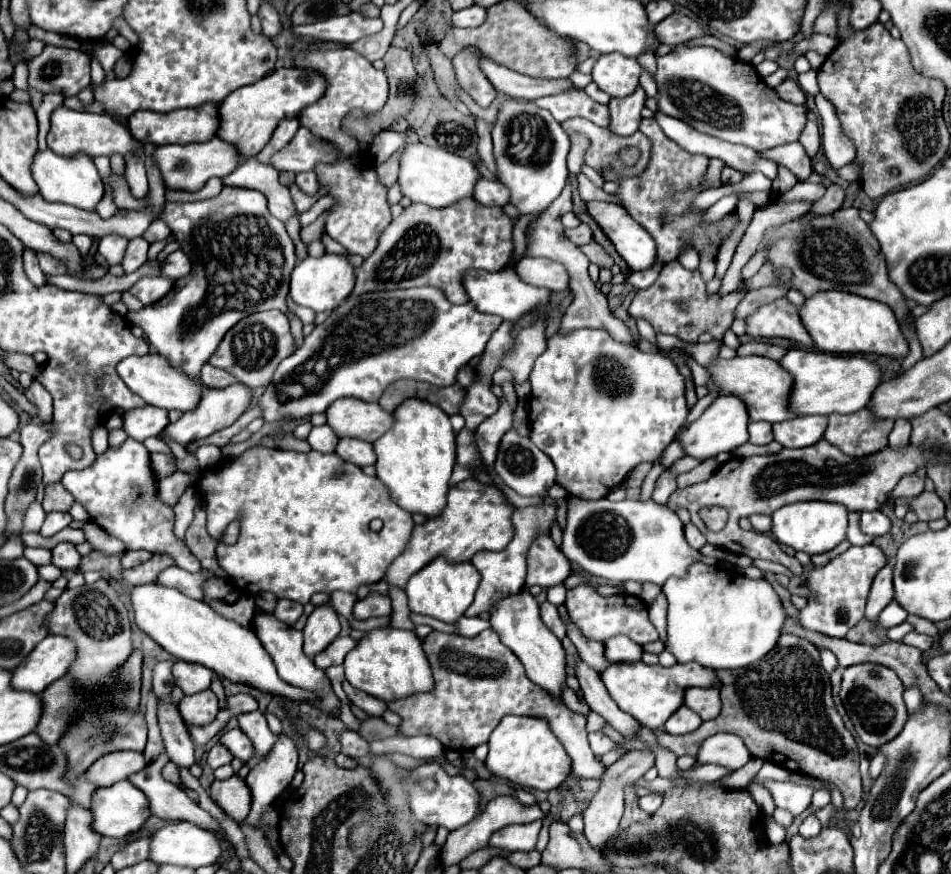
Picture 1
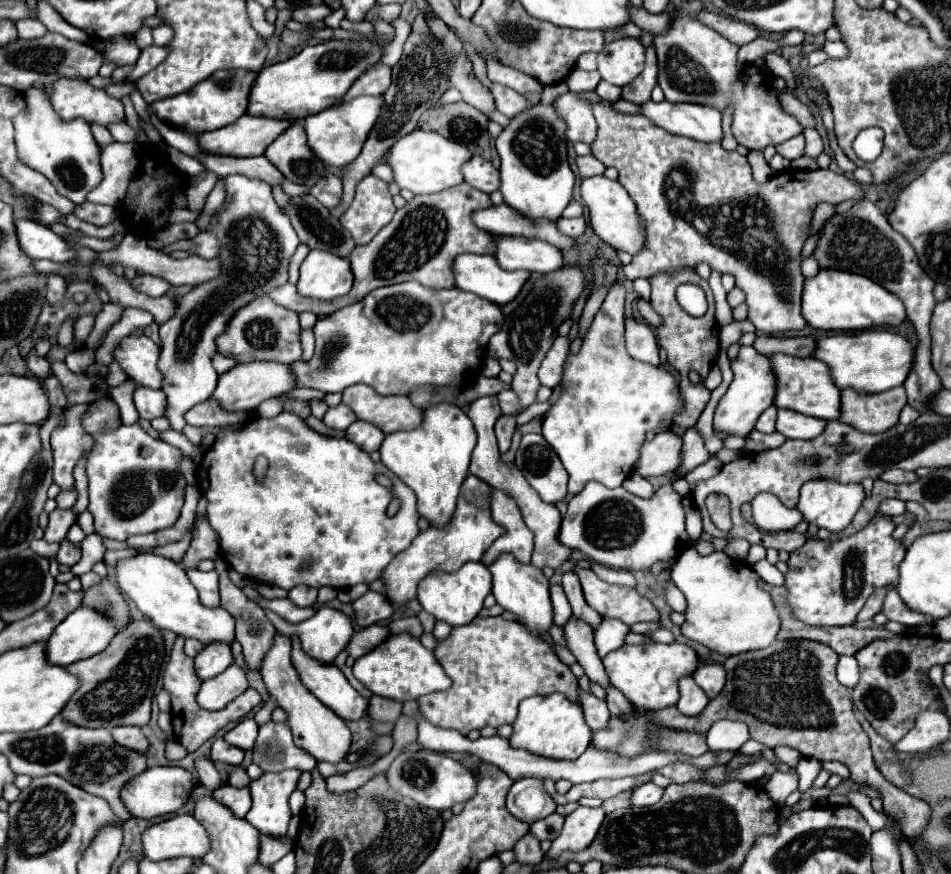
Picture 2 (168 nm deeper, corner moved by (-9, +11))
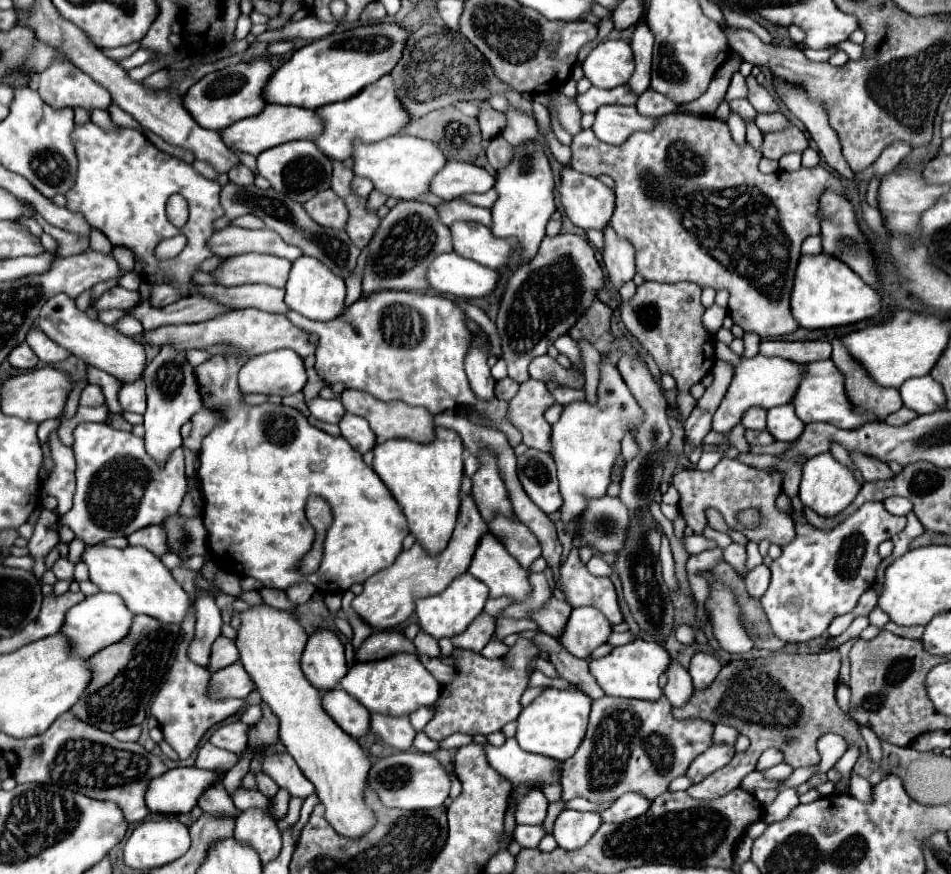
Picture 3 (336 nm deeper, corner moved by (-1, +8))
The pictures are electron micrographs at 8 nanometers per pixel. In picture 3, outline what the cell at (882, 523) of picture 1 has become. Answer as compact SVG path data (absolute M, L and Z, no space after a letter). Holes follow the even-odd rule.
M888 497L882 501L884 503L884 509L892 515L906 515L912 511L910 507L910 501L908 499L902 499L902 497Z

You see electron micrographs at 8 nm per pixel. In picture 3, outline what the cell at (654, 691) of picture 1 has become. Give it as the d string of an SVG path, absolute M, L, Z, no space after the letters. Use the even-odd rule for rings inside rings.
M636 639L628 645L614 647L606 657L590 661L590 673L604 689L606 695L626 697L626 699L642 699L642 701L658 701L662 697L662 689L658 685L658 677L668 669L672 657L658 641Z

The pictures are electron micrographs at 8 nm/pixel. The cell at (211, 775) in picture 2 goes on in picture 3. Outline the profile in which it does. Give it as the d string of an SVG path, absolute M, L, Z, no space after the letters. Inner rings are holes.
M218 781L214 785L210 785L202 797L198 799L198 805L202 807L202 811L210 811L210 813L224 813L224 815L238 815L238 809L234 807L230 795L226 793L224 785Z

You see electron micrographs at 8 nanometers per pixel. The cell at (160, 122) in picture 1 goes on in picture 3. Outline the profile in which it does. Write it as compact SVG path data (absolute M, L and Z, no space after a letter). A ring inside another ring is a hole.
M258 59L258 61L250 61L250 63L238 63L238 65L228 65L220 71L208 73L206 77L202 77L198 83L194 83L188 93L182 99L182 105L186 107L186 111L194 117L194 121L204 127L204 129L214 129L214 131L222 131L226 127L230 127L232 123L246 119L250 115L258 115L260 107L264 107L264 99L260 95L266 79L272 75L272 67L268 61Z

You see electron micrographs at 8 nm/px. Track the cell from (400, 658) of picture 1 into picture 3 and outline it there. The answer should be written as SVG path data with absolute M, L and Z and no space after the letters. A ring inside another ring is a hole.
M394 653L378 661L356 663L342 677L340 687L348 695L352 695L356 701L360 701L368 711L392 715L392 717L408 715L410 711L416 711L418 707L432 705L440 697L440 689L442 689L440 683L426 671L420 659L412 653Z

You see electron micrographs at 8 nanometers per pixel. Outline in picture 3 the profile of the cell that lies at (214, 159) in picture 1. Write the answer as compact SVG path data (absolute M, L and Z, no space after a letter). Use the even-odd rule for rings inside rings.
M266 105L258 115L236 121L234 125L226 127L220 133L220 137L222 137L226 147L256 157L262 151L266 151L270 147L276 147L280 143L286 143L286 141L314 139L314 135L318 135L318 131L322 131L322 121L316 117L314 111L302 109L302 107L298 109L298 107L284 107L284 105Z

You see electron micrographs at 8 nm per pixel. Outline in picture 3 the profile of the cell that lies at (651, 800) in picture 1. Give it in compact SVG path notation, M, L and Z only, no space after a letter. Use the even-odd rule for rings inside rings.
M624 793L620 799L614 801L610 809L602 813L602 819L612 823L624 823L628 819L636 819L638 815L644 815L648 811L650 803L652 801L640 793Z

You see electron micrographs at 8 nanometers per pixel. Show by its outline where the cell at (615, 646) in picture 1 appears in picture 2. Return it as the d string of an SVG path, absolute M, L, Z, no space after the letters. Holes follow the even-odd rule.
M602 618L598 628L594 628L594 644L598 650L598 656L604 658L608 652L618 650L624 644L626 634L630 628L614 618Z

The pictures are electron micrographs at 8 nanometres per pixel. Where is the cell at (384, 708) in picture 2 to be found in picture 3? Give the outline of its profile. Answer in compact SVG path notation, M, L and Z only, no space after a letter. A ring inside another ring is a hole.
M372 713L370 731L376 733L386 745L392 745L400 751L410 749L413 745L414 735L416 735L407 715L390 717L390 715L374 715Z

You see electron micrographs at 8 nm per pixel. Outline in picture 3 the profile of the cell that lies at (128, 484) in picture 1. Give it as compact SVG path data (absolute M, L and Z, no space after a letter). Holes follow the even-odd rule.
M80 423L74 429L74 455L76 455L76 495L74 507L58 519L58 523L66 523L76 537L80 537L86 545L96 545L110 537L128 537L138 529L148 525L160 525L166 517L174 515L182 497L186 495L186 475L184 475L184 453L182 449L174 449L168 455L166 463L160 467L144 449L144 439L134 433L118 431L106 423Z

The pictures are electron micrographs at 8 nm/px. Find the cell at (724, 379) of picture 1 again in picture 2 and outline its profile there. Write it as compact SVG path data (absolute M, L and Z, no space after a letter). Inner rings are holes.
M776 354L770 364L778 378L778 392L774 406L790 408L814 418L838 418L840 416L840 388L836 388L828 364L816 358L794 358L786 354Z

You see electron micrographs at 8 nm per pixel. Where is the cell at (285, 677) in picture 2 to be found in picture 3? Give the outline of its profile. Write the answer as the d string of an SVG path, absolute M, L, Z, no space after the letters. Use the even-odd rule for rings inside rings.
M258 605L258 607L252 607L252 609L240 613L240 627L238 627L238 639L236 639L236 647L240 651L240 661L246 669L246 673L252 677L256 689L260 691L262 703L266 703L270 707L270 711L278 717L280 741L284 743L286 751L296 759L302 773L306 773L306 777L314 783L316 793L318 793L322 805L326 807L328 823L340 835L358 837L358 835L364 835L374 825L374 813L366 807L364 795L362 795L362 791L366 787L370 759L362 751L358 741L354 737L350 737L348 733L344 733L330 719L330 715L322 709L318 689L314 689L310 685L310 681L302 675L300 657L302 657L302 651L306 647L306 641L308 641L308 635L304 633L300 623L288 611L278 611L278 609L268 607L268 605Z

